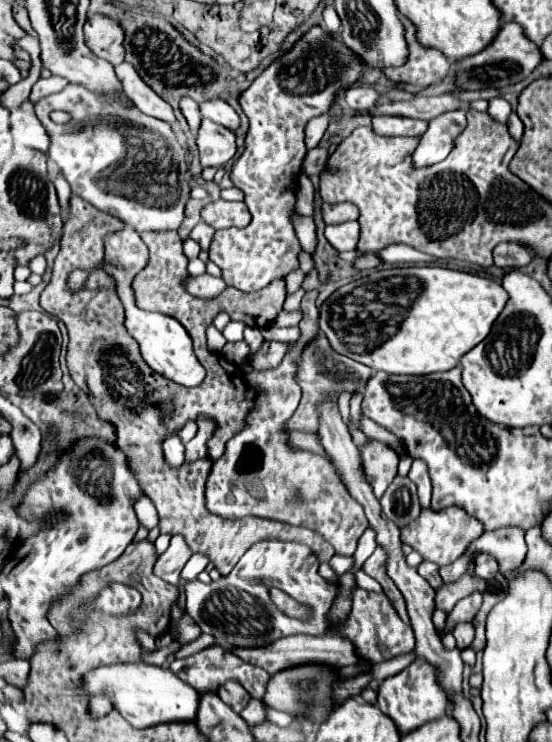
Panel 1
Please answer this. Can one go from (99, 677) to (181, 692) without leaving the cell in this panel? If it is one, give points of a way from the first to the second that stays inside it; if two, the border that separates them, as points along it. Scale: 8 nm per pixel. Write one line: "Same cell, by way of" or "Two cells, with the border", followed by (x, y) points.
Same cell, by way of (140, 680)

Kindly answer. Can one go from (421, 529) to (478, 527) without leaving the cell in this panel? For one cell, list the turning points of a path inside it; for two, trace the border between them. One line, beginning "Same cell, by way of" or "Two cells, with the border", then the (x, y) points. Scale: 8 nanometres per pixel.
Same cell, by way of (425, 533)

